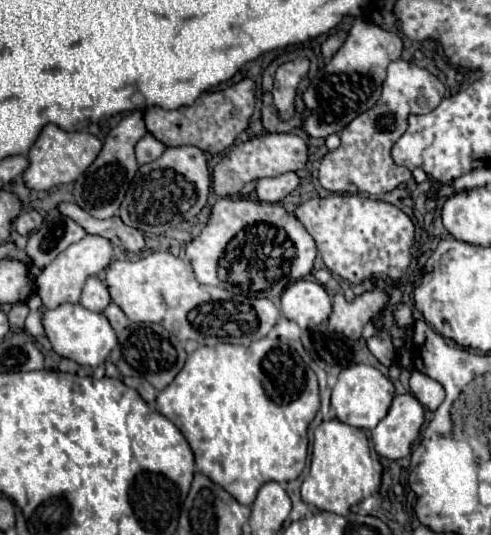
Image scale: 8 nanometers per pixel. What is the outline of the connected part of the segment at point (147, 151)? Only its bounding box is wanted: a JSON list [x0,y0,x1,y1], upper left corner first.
[136,135,166,165]

